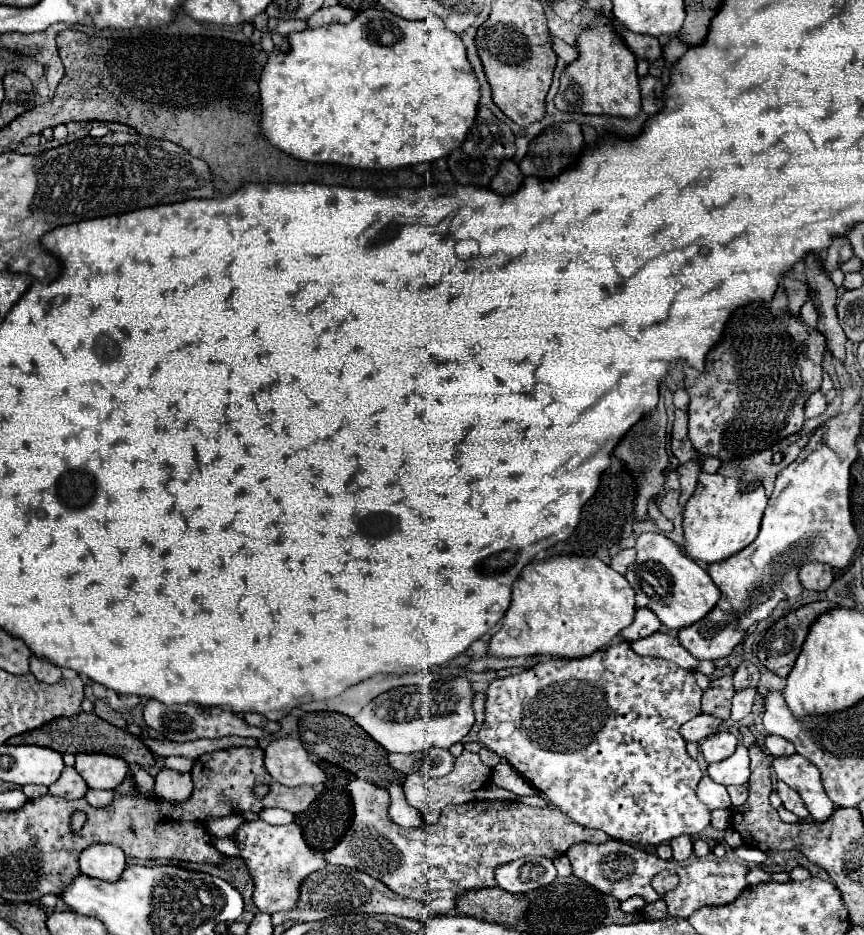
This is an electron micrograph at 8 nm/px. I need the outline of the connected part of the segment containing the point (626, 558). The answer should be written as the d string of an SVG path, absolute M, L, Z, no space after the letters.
M628 548L628 550L618 552L618 556L612 560L610 566L612 566L616 572L626 574L626 572L628 572L628 566L634 564L634 560L636 560L636 550L634 550L634 548Z

